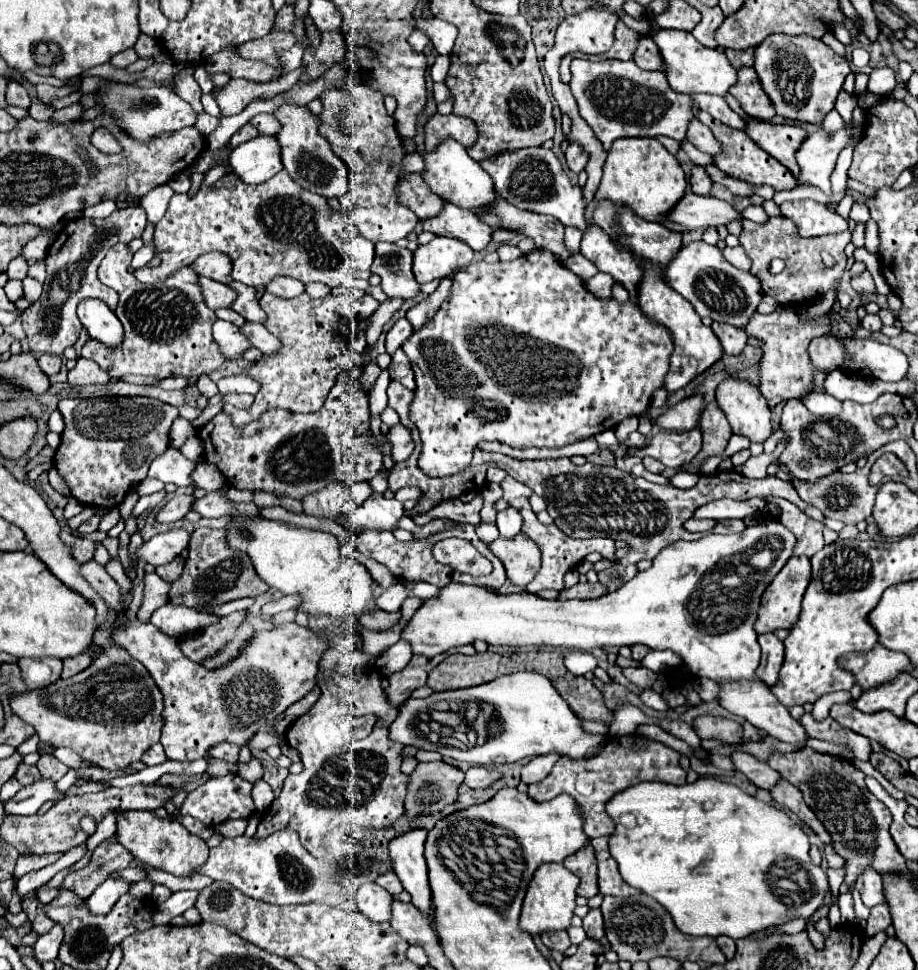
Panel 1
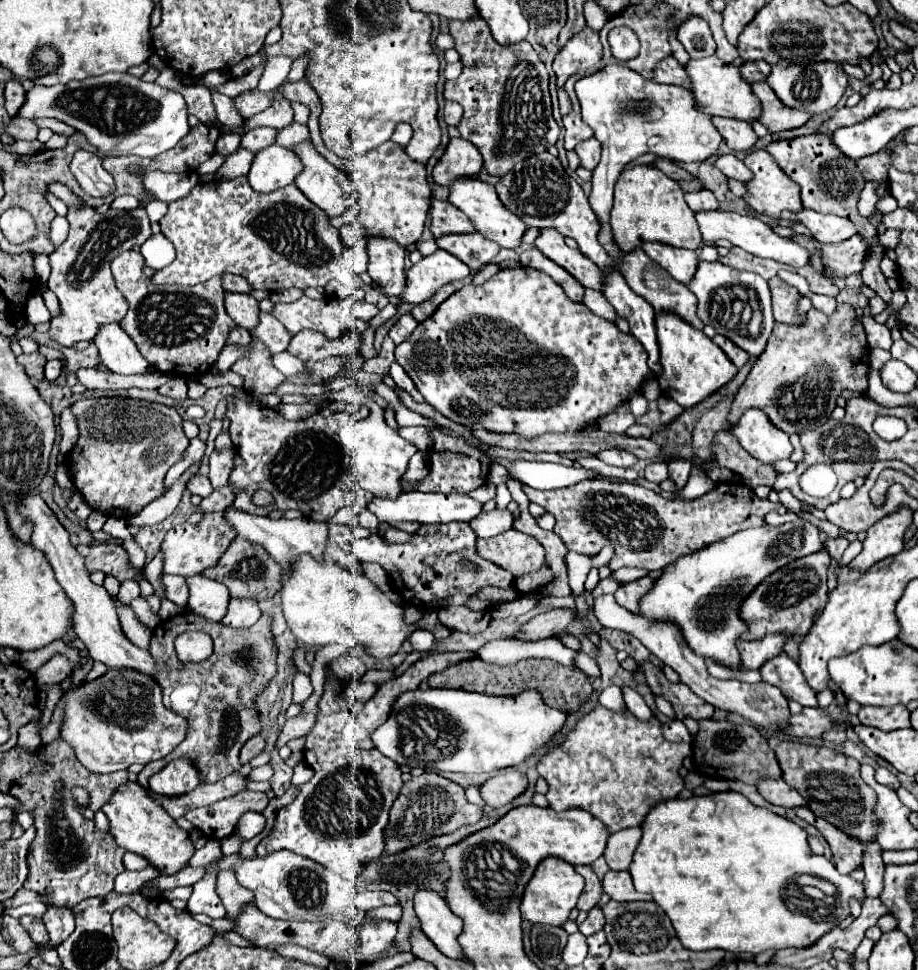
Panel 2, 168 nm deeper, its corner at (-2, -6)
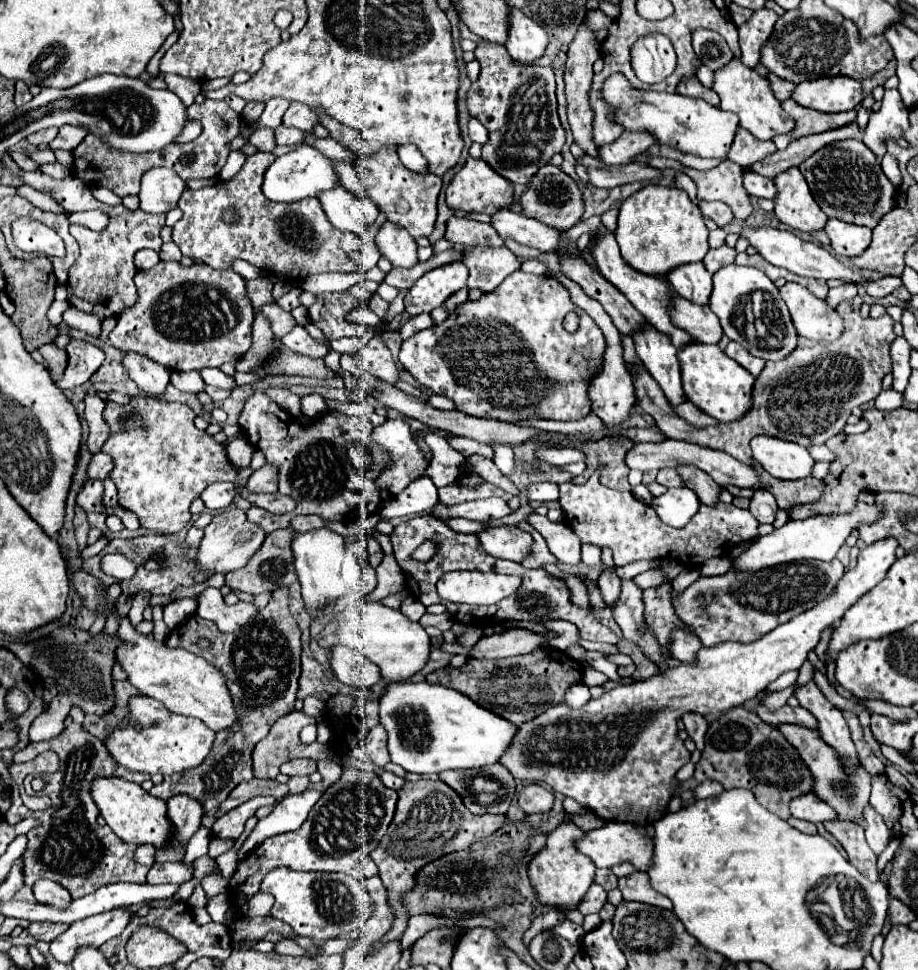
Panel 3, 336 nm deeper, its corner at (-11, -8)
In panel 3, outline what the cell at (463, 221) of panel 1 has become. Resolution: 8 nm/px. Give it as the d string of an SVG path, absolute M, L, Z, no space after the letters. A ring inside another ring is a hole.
M469 248L465 252L465 266L469 268L467 288L491 292L509 274L521 268L521 260L507 248Z

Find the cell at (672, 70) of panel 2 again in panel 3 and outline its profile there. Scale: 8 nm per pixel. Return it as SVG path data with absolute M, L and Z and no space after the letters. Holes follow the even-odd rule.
M687 78L685 82L681 82L681 84L679 84L679 88L677 88L677 92L679 92L679 94L683 94L683 96L701 98L701 100L709 102L711 106L719 106L719 96L717 96L713 90L705 88L697 78Z

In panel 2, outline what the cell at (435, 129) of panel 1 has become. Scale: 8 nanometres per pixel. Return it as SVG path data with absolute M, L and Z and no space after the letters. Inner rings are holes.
M450 138L442 158L432 170L434 182L448 186L450 180L458 176L476 176L482 168L482 156L478 148L474 148L464 138Z

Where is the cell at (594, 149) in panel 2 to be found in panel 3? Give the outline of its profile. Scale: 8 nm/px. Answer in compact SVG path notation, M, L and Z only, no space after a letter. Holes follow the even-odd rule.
M625 130L619 136L619 140L599 148L599 156L609 166L625 166L633 160L633 156L645 152L653 144L655 144L655 138L651 138L651 134Z

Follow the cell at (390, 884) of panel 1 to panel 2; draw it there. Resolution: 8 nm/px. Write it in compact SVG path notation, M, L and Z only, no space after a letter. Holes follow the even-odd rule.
M360 892L356 896L356 902L354 906L360 910L360 912L368 912L372 908L378 908L378 906L384 906L384 904L396 904L398 898L396 896L390 896L390 892Z

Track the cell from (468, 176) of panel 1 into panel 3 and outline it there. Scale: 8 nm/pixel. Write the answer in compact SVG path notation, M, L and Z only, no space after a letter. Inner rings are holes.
M499 210L493 218L493 226L503 240L513 238L525 246L531 246L539 252L557 252L561 232L513 210Z

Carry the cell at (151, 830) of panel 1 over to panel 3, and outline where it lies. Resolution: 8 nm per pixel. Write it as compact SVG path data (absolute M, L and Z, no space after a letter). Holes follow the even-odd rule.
M99 776L91 784L91 798L101 810L101 816L105 818L107 826L125 842L129 844L153 844L155 848L161 848L169 842L171 836L171 824L167 822L167 806L163 800L151 796L145 792L139 784L123 780L123 778L105 778Z

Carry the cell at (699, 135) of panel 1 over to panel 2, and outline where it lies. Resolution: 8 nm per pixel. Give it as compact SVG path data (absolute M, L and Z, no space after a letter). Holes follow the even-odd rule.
M720 154L716 156L714 166L728 178L736 178L740 182L748 182L750 180L750 170L744 166L744 162L740 158L736 158L734 154Z

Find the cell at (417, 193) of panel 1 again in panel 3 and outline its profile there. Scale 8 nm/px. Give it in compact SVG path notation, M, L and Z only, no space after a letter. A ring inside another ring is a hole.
M457 216L449 218L445 238L453 244L463 244L463 246L495 246L497 248L505 244L491 224L483 224L469 218L457 218Z

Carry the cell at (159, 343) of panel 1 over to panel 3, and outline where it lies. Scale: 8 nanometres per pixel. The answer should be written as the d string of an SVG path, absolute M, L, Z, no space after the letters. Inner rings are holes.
M159 262L149 270L139 270L135 274L135 286L139 294L135 306L123 310L117 326L109 334L109 340L116 348L145 354L147 358L161 362L161 366L177 372L235 362L251 348L255 312L247 298L245 280L233 270L211 270L211 266L199 262L193 266L183 266L181 262Z

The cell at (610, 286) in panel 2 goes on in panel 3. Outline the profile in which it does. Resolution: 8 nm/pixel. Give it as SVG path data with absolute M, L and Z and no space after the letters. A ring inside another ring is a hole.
M645 324L641 332L635 332L635 350L647 372L657 380L665 398L671 406L683 404L687 398L681 388L681 370L677 360L677 350L671 340L657 332L653 326Z

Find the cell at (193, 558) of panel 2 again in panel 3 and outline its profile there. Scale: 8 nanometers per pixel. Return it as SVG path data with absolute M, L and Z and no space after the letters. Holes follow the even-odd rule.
M227 508L221 514L213 516L211 524L205 528L205 538L201 540L201 546L199 546L197 564L203 570L213 570L213 572L239 570L251 560L251 554L255 554L255 550L259 550L265 536L267 536L265 530L261 526L249 522L247 514L243 510Z

